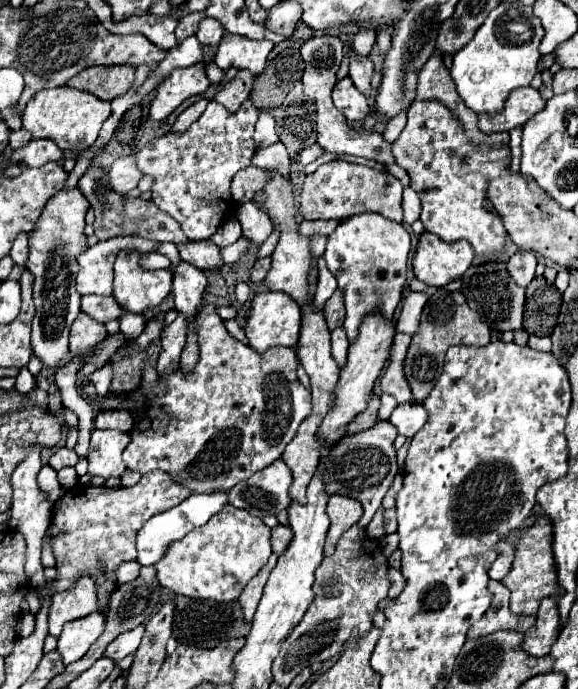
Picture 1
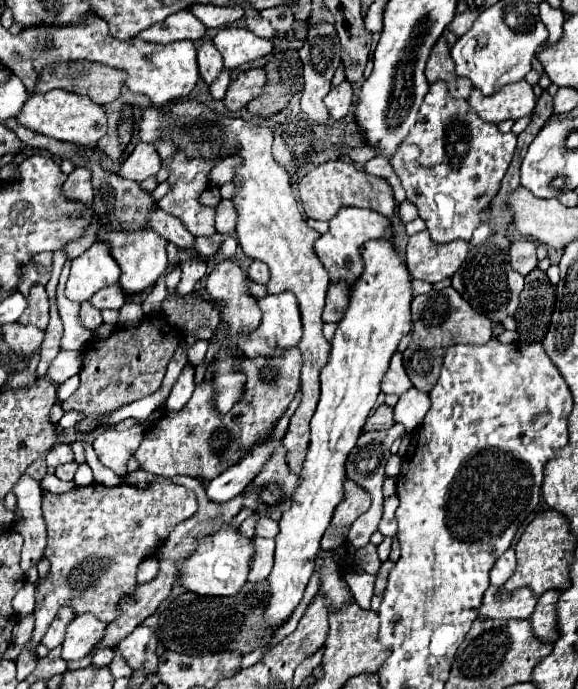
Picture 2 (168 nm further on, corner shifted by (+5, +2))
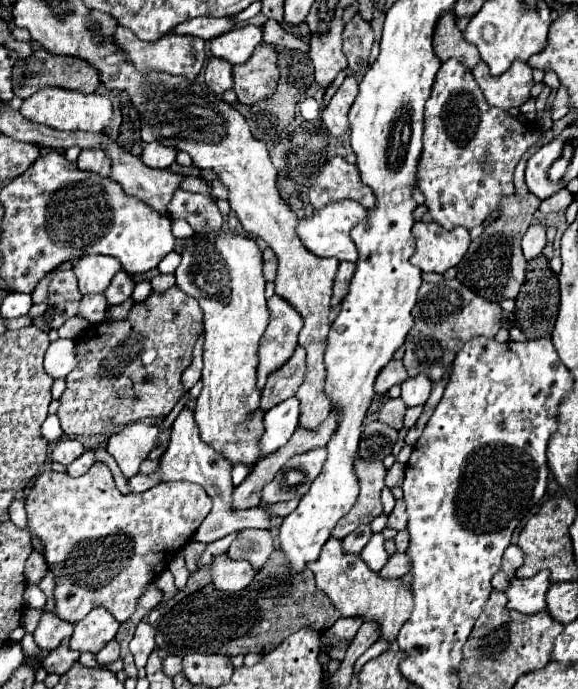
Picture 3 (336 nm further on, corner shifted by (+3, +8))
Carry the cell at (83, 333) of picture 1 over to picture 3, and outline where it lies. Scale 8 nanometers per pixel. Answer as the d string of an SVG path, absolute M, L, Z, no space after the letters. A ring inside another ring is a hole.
M85 295L81 299L81 309L79 309L79 315L83 319L87 319L89 323L101 323L105 321L105 309L107 309L107 299L105 295Z

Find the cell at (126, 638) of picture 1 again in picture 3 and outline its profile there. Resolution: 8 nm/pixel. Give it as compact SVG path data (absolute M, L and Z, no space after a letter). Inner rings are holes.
M141 621L135 629L135 637L129 643L129 649L135 657L135 665L141 669L147 663L147 657L151 655L151 651L155 649L155 629L147 623Z

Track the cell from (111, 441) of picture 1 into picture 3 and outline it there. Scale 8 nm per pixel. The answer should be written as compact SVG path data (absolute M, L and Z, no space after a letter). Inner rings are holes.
M131 423L123 427L119 433L111 435L107 443L107 451L115 457L119 469L127 479L139 475L141 463L147 459L149 451L157 447L159 433L165 425L151 425L151 423Z

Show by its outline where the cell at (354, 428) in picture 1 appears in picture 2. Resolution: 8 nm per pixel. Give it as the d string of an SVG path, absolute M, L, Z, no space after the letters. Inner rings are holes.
M379 405L373 409L373 413L367 417L367 423L363 431L379 431L379 429L389 429L393 425L393 409L389 405Z

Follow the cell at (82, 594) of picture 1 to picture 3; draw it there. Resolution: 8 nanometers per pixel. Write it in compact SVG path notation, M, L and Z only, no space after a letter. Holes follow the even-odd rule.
M43 613L33 637L41 651L53 651L65 637L73 633L73 627L73 623L67 623L53 613Z

